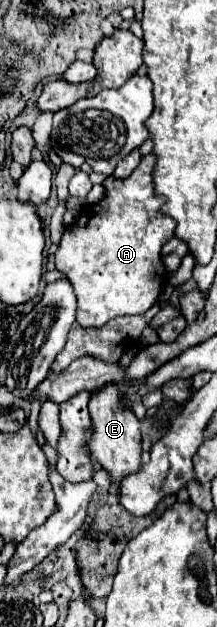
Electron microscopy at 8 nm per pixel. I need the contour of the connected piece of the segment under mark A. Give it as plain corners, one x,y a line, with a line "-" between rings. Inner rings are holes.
150,153
142,157
142,163
130,177
126,179
108,177
102,183
106,189
104,199
96,205
88,205
88,215
82,215
80,211
80,217
70,227
64,229
62,241
56,251
56,269
66,273
74,287
78,299
76,321
82,327
102,327
114,317
138,315
148,311
152,305
158,303
162,287
164,283
168,283
168,271
162,265
162,245
166,245
166,241
174,237
176,221
164,215
160,209
162,201
166,199
162,199
162,195
158,195
154,189
154,179
152,179
154,165
156,157
154,153

